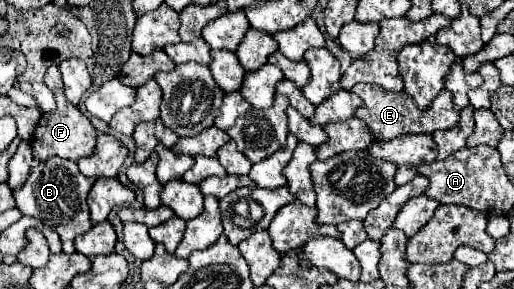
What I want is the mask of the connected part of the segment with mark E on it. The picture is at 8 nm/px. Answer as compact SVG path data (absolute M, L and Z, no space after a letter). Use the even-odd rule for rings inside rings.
M357 84L355 88L351 88L351 92L355 92L363 100L363 106L355 110L355 116L365 122L375 140L391 140L403 134L427 134L435 130L449 130L459 122L459 112L453 108L451 94L447 94L447 90L441 90L427 110L421 110L409 98L409 94L405 92L395 94L375 84Z

